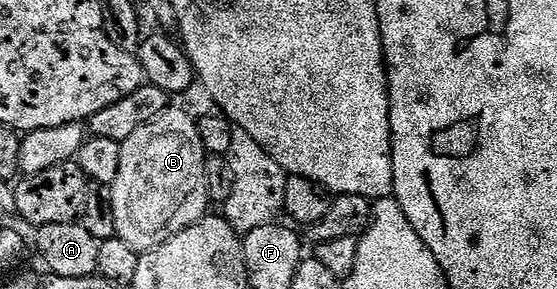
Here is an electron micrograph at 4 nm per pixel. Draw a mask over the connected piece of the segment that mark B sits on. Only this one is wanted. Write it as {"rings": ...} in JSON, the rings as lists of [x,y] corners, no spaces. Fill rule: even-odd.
{"rings":[[[171,108],[156,120],[136,128],[132,136],[122,143],[120,152],[120,172],[116,172],[112,192],[112,216],[116,216],[116,237],[124,244],[132,244],[139,252],[155,250],[172,236],[184,232],[192,224],[207,217],[212,203],[208,196],[208,184],[204,180],[204,168],[208,157],[204,144],[200,140],[197,121],[189,118],[182,110]]]}

